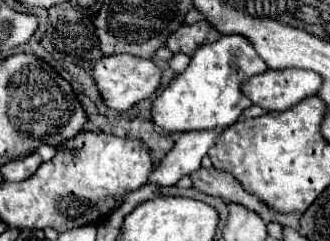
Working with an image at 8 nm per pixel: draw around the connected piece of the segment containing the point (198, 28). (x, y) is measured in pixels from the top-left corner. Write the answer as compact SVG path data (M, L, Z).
M198 21L194 25L188 27L180 27L178 31L174 31L168 37L166 47L172 53L184 53L188 57L194 55L194 51L204 45L204 43L214 43L216 39L220 39L220 33L216 33L216 29L212 29L206 21Z

